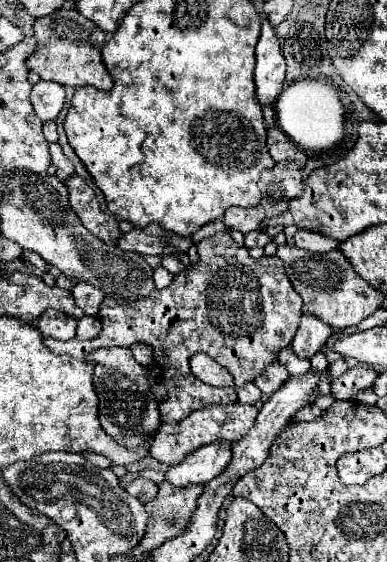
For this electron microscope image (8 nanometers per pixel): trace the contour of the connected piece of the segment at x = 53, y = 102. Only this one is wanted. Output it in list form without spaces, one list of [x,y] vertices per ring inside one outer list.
[[[40,80],[32,86],[30,100],[32,100],[34,112],[38,114],[40,120],[44,120],[44,122],[54,120],[64,106],[64,86]]]

